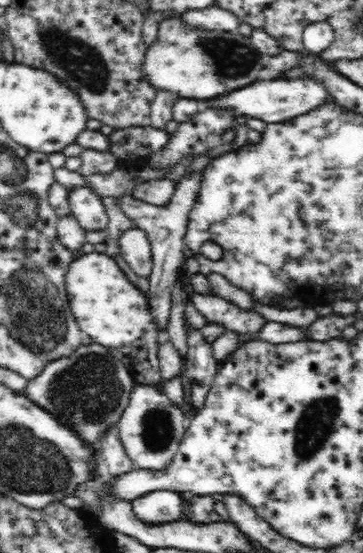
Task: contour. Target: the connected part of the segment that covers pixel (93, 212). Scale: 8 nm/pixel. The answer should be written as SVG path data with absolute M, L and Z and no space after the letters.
M74 186L67 191L70 212L87 231L107 228L109 218L98 193L86 186Z

